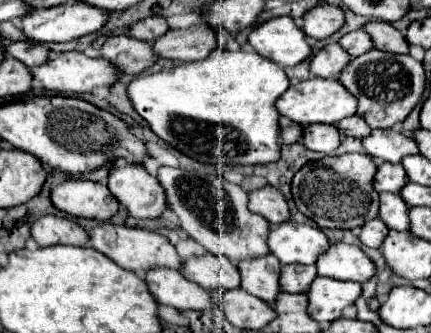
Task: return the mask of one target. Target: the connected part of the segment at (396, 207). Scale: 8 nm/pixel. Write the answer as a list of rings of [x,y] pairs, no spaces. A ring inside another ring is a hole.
[[[390,192],[380,194],[380,218],[390,230],[398,230],[398,232],[410,230],[408,212],[410,206],[402,200],[400,194],[390,194]]]

